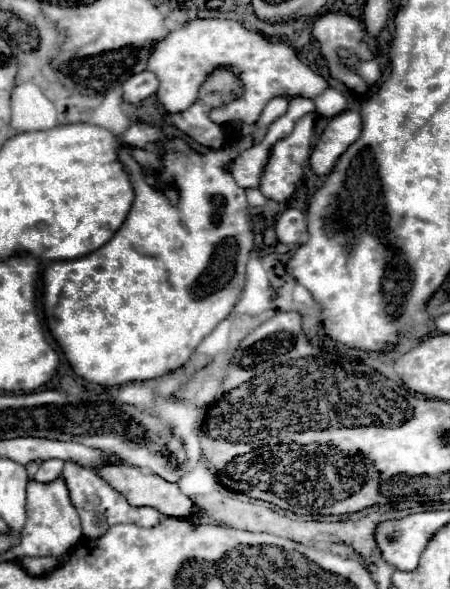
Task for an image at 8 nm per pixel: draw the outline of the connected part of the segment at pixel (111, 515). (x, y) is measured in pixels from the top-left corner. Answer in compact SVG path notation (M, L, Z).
M66 462L62 468L62 478L66 480L66 488L70 492L70 500L74 504L74 508L78 508L78 516L82 520L82 534L84 538L98 538L102 534L106 534L106 530L118 522L132 522L144 528L150 528L154 524L158 524L162 520L162 514L154 508L134 508L128 504L128 500L116 492L104 478L100 478L94 470L90 468L82 468L76 466L72 462Z

